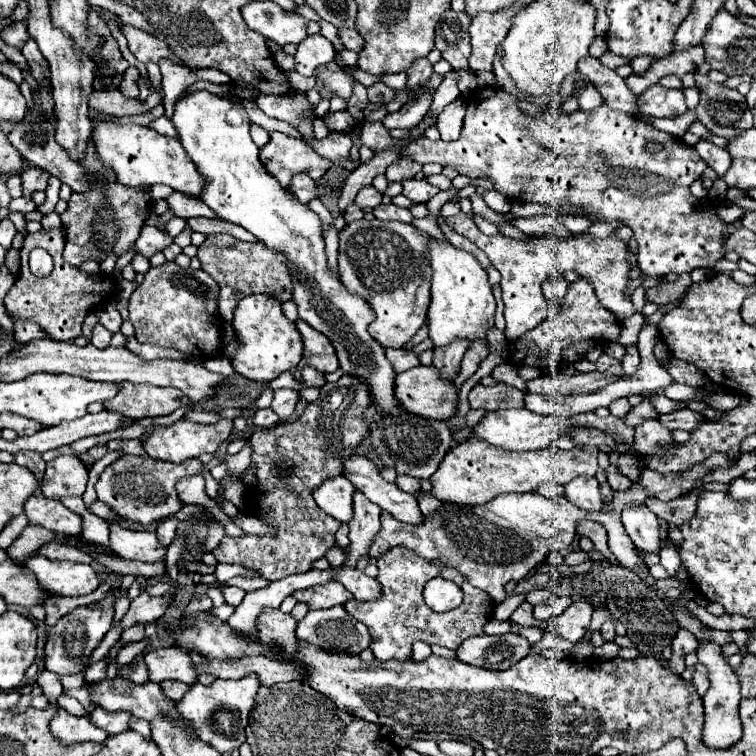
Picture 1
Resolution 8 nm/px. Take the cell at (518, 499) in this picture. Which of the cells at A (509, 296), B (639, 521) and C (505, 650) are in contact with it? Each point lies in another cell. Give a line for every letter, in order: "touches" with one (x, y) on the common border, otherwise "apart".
A: apart
B: touches (627, 533)
C: apart

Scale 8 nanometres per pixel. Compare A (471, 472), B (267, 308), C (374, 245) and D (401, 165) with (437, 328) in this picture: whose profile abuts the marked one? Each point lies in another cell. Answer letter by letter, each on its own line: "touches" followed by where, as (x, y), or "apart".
A: apart
B: apart
C: touches (431, 277)
D: apart

